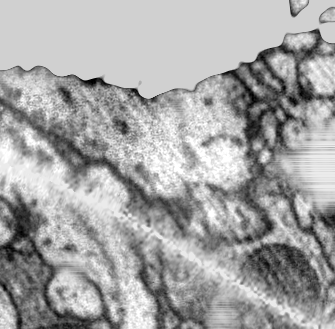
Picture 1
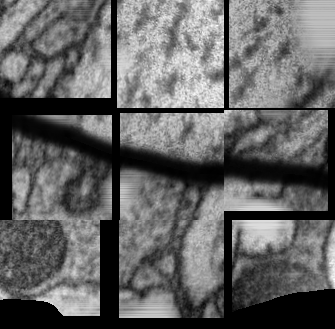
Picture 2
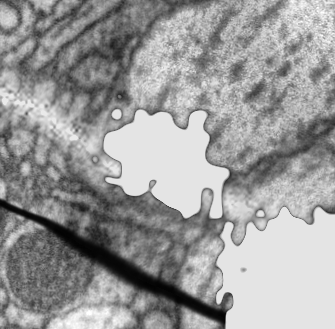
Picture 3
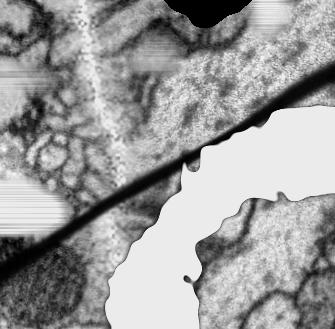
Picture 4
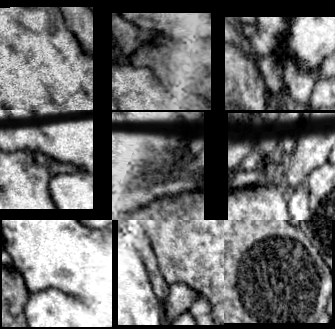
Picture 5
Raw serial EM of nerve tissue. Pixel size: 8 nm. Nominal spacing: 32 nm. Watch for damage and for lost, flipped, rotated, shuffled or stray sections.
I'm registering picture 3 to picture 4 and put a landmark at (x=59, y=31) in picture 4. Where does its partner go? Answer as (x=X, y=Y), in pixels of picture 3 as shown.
(x=46, y=27)

